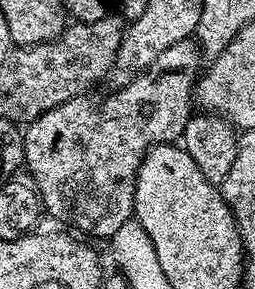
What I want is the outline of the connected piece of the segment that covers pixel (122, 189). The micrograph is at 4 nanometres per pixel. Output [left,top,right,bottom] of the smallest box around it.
[22,40,200,238]

